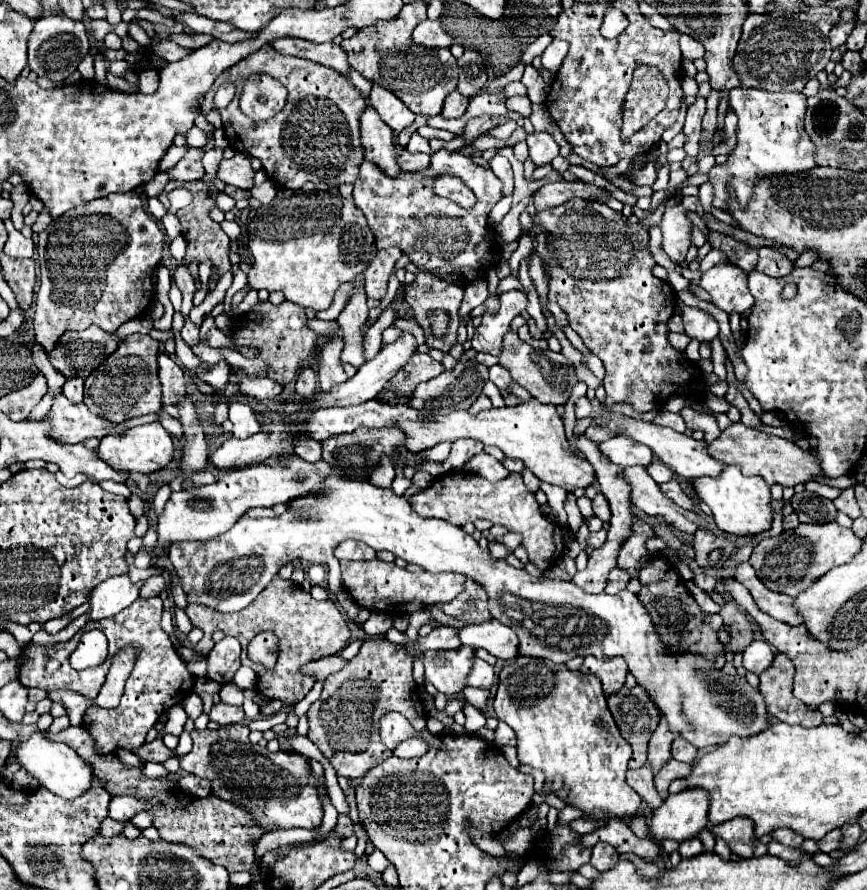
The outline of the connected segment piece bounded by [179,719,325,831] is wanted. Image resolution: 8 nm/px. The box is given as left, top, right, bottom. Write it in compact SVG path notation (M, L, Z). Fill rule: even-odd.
M187 719L185 731L193 739L193 749L179 757L179 765L187 773L209 777L213 795L241 805L267 831L293 827L315 829L321 825L323 803L319 785L325 785L325 779L313 777L303 755L287 751L271 753L267 747L253 745L249 741L249 727L243 723L225 725L219 731L197 731L193 719Z

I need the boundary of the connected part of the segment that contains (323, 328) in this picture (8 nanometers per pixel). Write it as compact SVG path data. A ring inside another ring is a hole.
M309 319L307 321L311 329L315 329L315 333L323 333L323 335L333 335L339 331L337 321L319 321L319 319Z

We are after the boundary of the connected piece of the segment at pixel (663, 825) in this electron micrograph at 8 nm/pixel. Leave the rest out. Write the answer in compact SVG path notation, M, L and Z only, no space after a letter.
M685 789L669 795L659 809L653 811L649 831L655 841L691 839L707 827L709 793L703 789Z

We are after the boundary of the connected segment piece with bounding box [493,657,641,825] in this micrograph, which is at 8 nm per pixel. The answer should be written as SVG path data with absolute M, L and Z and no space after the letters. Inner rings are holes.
M517 657L515 661L507 663L499 673L499 687L493 705L497 719L505 721L517 733L519 761L523 765L541 769L549 783L555 775L563 775L565 787L571 789L567 799L573 807L579 807L583 811L607 809L609 817L601 819L601 825L605 825L611 817L629 819L637 813L637 809L641 807L641 797L625 783L627 761L631 759L631 745L621 737L601 691L601 681L595 675L569 671L565 665L557 665L547 659Z

